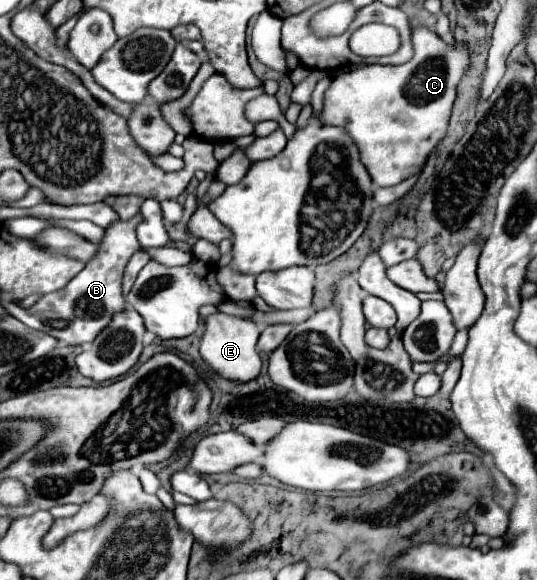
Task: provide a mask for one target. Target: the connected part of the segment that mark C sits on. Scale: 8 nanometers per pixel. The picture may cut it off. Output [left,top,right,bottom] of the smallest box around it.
[322,24,470,186]

